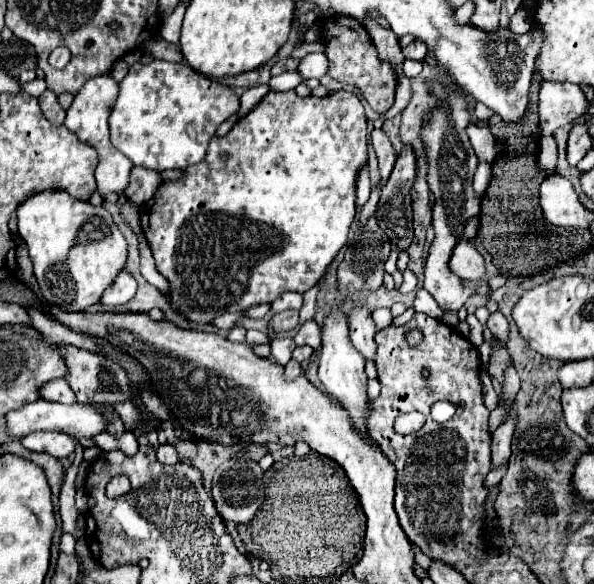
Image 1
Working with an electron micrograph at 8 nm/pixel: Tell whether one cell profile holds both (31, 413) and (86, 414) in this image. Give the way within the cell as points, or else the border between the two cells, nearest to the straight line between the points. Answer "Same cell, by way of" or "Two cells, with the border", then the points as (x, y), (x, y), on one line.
Same cell, by way of (52, 411)

